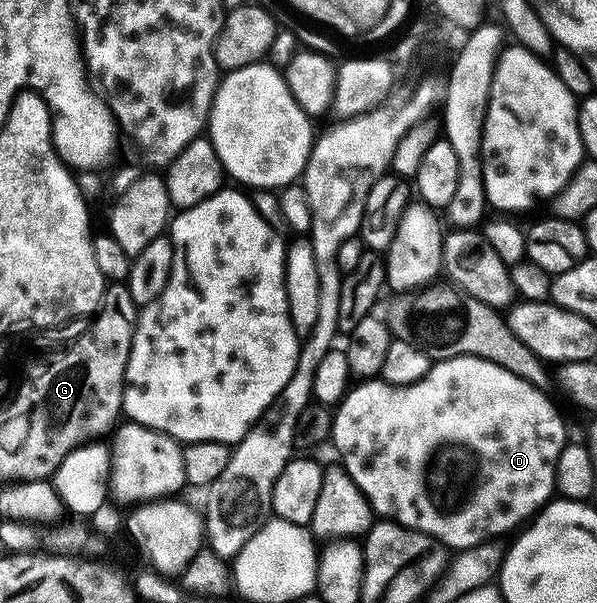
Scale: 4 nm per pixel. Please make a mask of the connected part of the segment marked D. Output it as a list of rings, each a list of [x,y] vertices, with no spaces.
[[[455,356],[449,360],[437,360],[429,367],[427,374],[413,384],[387,384],[383,378],[373,378],[356,385],[349,387],[344,393],[344,399],[335,409],[330,440],[331,443],[336,443],[342,466],[348,471],[350,478],[354,478],[377,517],[394,519],[402,526],[426,533],[449,550],[459,550],[495,541],[511,528],[519,529],[553,499],[556,492],[556,463],[558,454],[562,454],[564,449],[566,437],[564,420],[560,417],[559,410],[552,405],[551,398],[544,393],[543,387],[531,384],[518,374],[510,374],[510,370],[477,356]]]

